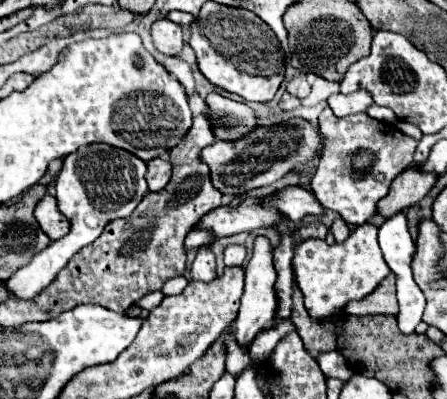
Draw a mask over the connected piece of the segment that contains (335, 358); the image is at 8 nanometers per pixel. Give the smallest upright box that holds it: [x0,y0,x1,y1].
[318,350,354,380]

